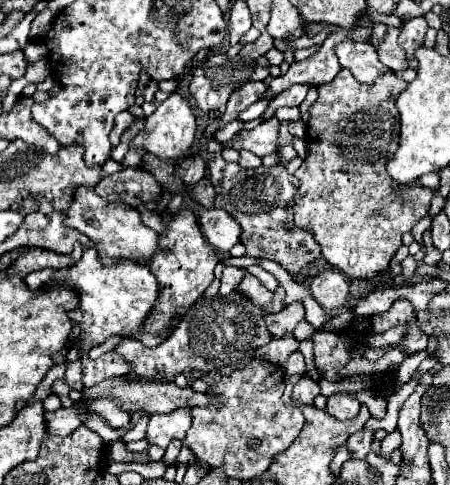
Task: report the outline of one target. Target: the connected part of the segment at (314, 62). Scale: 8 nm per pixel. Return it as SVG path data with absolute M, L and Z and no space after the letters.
M337 30L335 34L331 34L323 46L307 60L303 62L295 62L289 66L289 72L283 74L283 76L277 76L269 82L269 88L267 92L261 96L263 100L271 100L275 98L277 94L281 94L283 90L287 90L289 86L293 84L311 84L311 86L317 86L317 84L325 84L325 82L333 82L333 78L337 76L337 72L341 70L339 66L339 60L335 58L335 50L331 50L331 46L339 44L339 42L345 42L345 40L351 40L347 36L349 30Z

